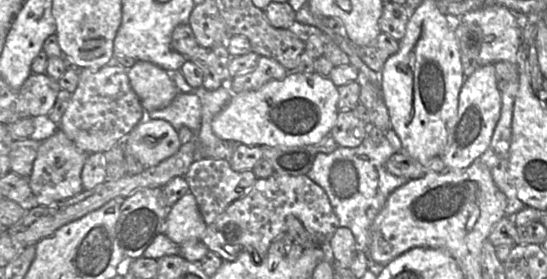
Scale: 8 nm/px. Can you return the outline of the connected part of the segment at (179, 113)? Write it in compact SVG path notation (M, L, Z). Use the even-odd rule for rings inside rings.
M179 92L169 106L146 112L146 118L165 120L176 131L181 127L187 127L197 133L201 126L201 103L194 92Z

